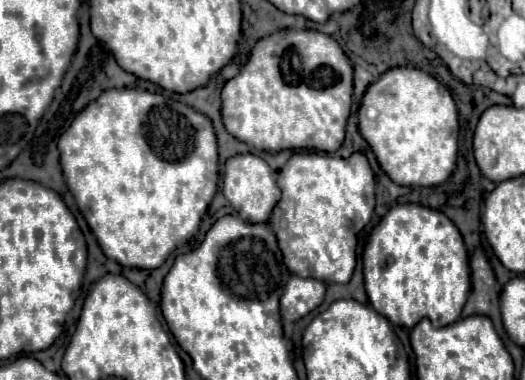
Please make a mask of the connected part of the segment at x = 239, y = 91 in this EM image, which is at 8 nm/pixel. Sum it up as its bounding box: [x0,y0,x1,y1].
[222,30,352,152]

